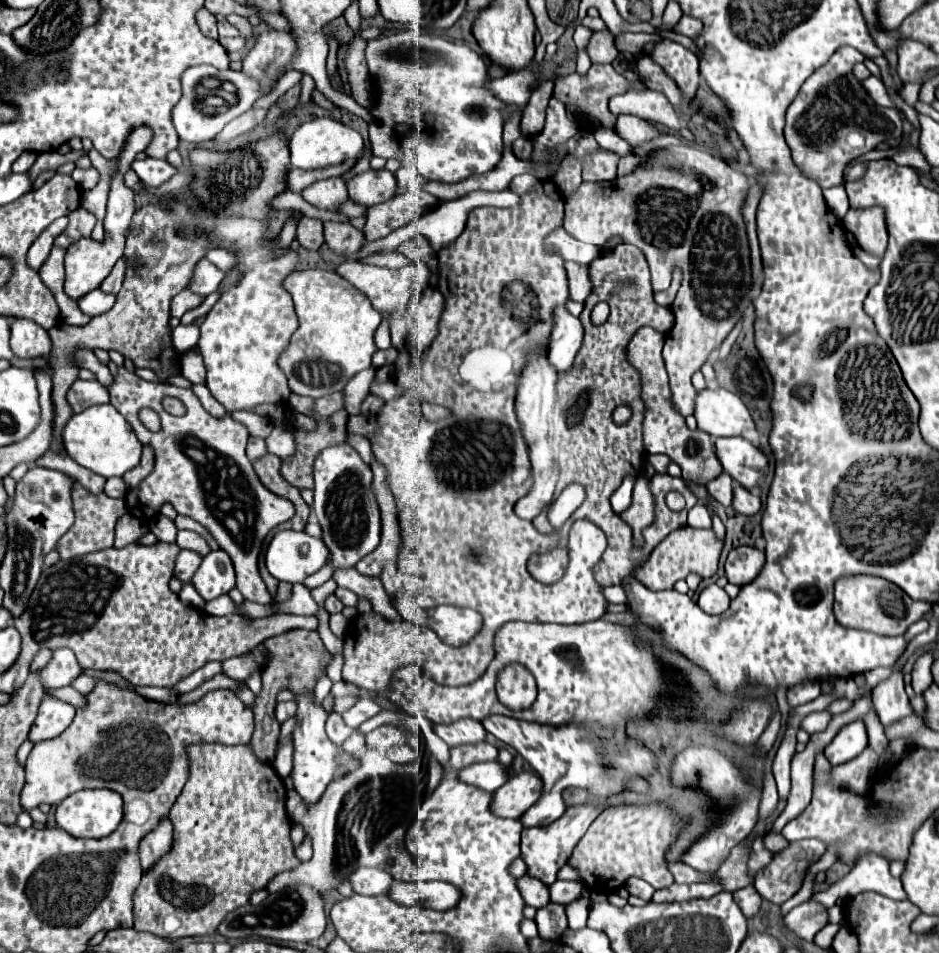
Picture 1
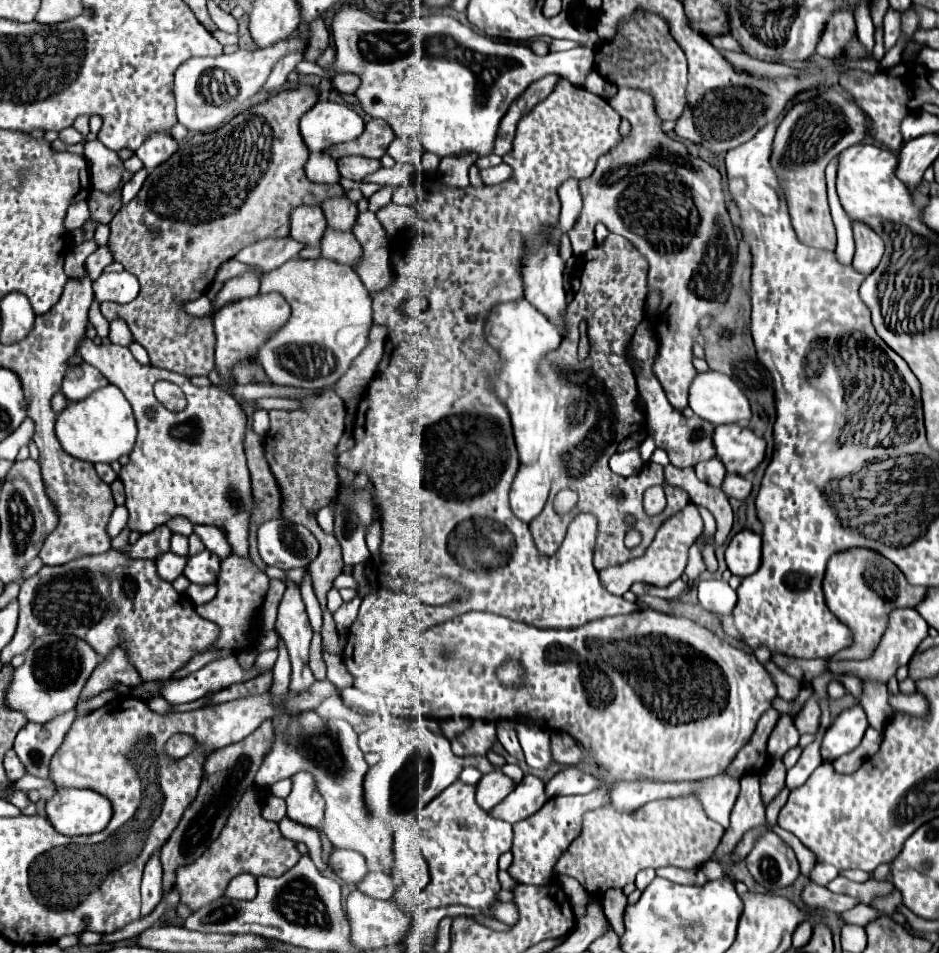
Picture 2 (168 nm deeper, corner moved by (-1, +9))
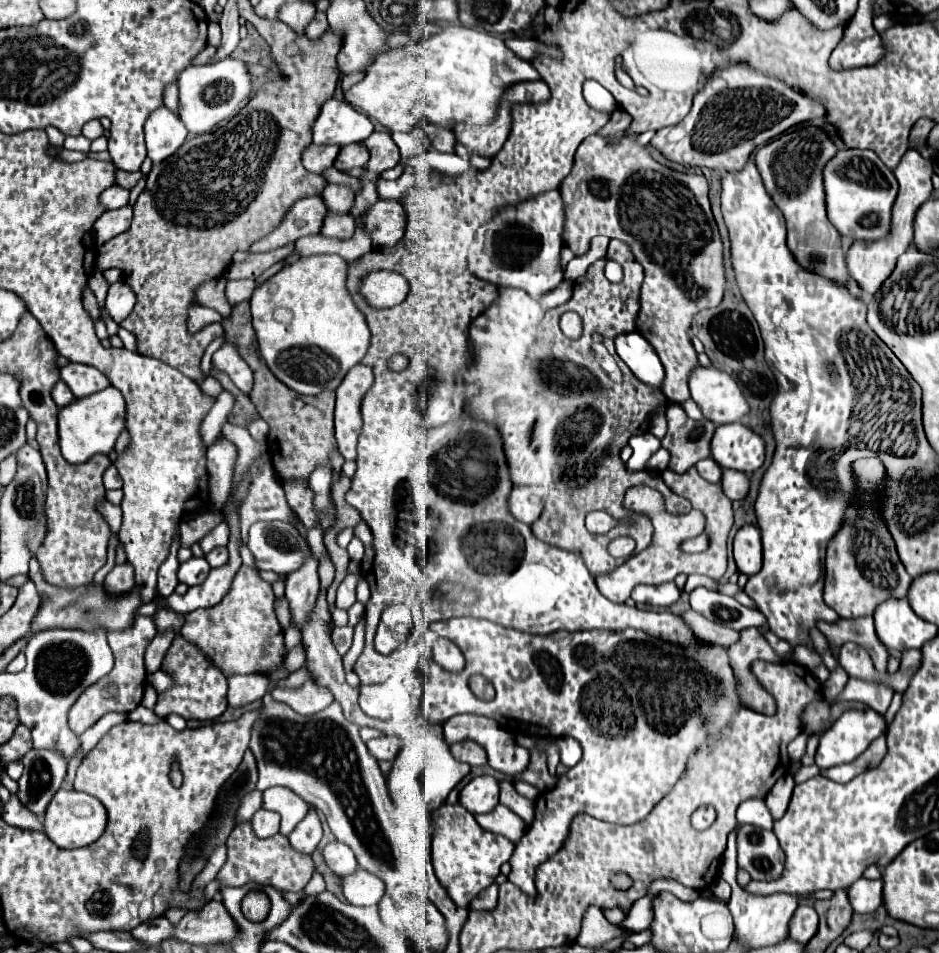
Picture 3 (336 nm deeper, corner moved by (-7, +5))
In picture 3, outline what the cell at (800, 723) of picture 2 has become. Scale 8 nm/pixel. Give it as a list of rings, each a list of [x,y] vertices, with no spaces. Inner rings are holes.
[[[801,732],[791,744],[789,744],[789,758],[791,760],[801,760],[801,756],[805,754],[805,748],[807,748],[807,740],[809,736],[805,732]]]

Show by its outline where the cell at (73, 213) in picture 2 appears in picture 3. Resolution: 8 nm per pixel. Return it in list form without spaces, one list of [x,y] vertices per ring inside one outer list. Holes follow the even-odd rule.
[[[113,186],[111,190],[103,190],[103,194],[99,196],[99,204],[105,208],[105,210],[111,210],[111,208],[121,208],[129,202],[129,192],[119,188],[119,186]]]

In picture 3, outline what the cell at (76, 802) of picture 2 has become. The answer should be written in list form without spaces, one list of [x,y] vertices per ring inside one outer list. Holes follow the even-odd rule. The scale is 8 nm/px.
[[[59,790],[53,800],[47,806],[45,812],[45,820],[43,820],[43,830],[45,834],[59,846],[59,848],[81,848],[81,846],[89,846],[93,844],[107,826],[107,810],[105,806],[85,794],[85,792],[77,792],[77,790]]]

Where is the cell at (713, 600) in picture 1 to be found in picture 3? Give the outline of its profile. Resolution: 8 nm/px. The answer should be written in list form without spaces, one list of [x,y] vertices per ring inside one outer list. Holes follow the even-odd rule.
[[[695,588],[691,592],[691,608],[705,618],[725,624],[733,630],[743,630],[749,626],[763,626],[765,616],[759,610],[747,608],[739,604],[733,596],[725,596],[721,592],[713,592],[707,588]]]

